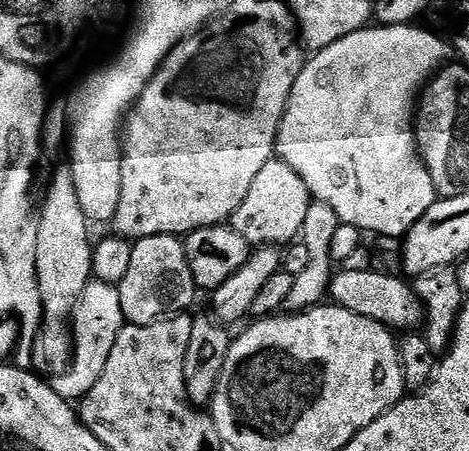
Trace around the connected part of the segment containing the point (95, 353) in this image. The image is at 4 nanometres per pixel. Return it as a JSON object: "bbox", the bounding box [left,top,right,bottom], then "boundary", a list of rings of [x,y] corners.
{"bbox":[52,280,124,400],"boundary":[[[92,280],[86,285],[78,306],[74,309],[72,333],[74,336],[74,353],[72,361],[65,372],[53,379],[52,385],[60,396],[67,400],[80,400],[100,380],[100,372],[104,372],[104,364],[108,364],[108,356],[112,356],[112,344],[116,344],[116,336],[120,336],[124,319],[120,308],[120,292],[117,285]]]}

